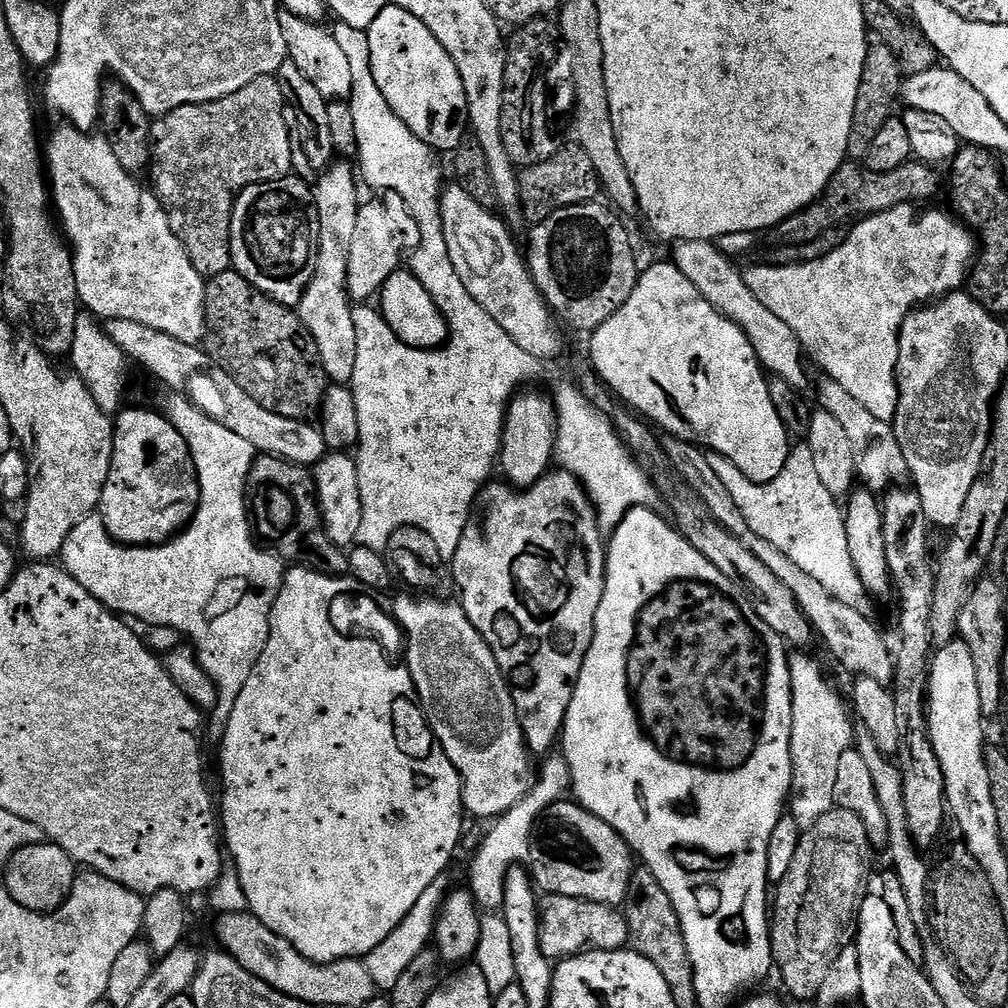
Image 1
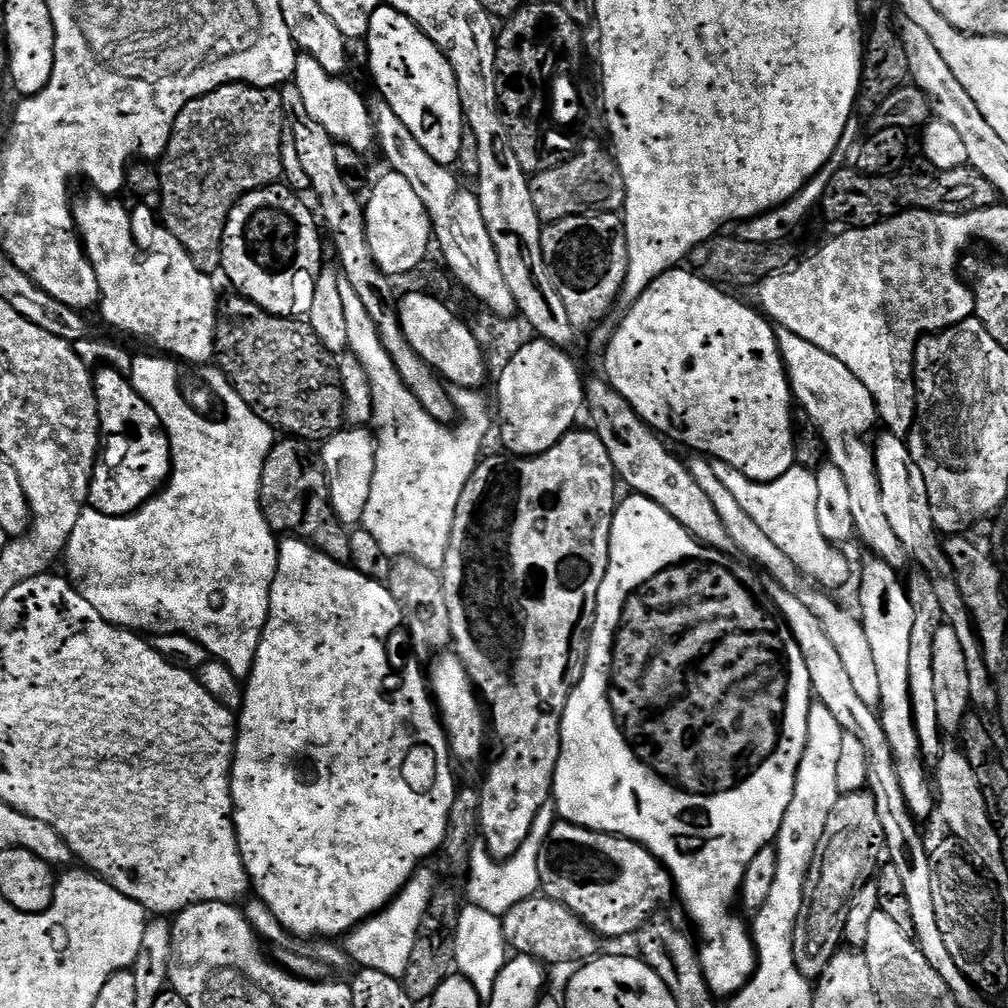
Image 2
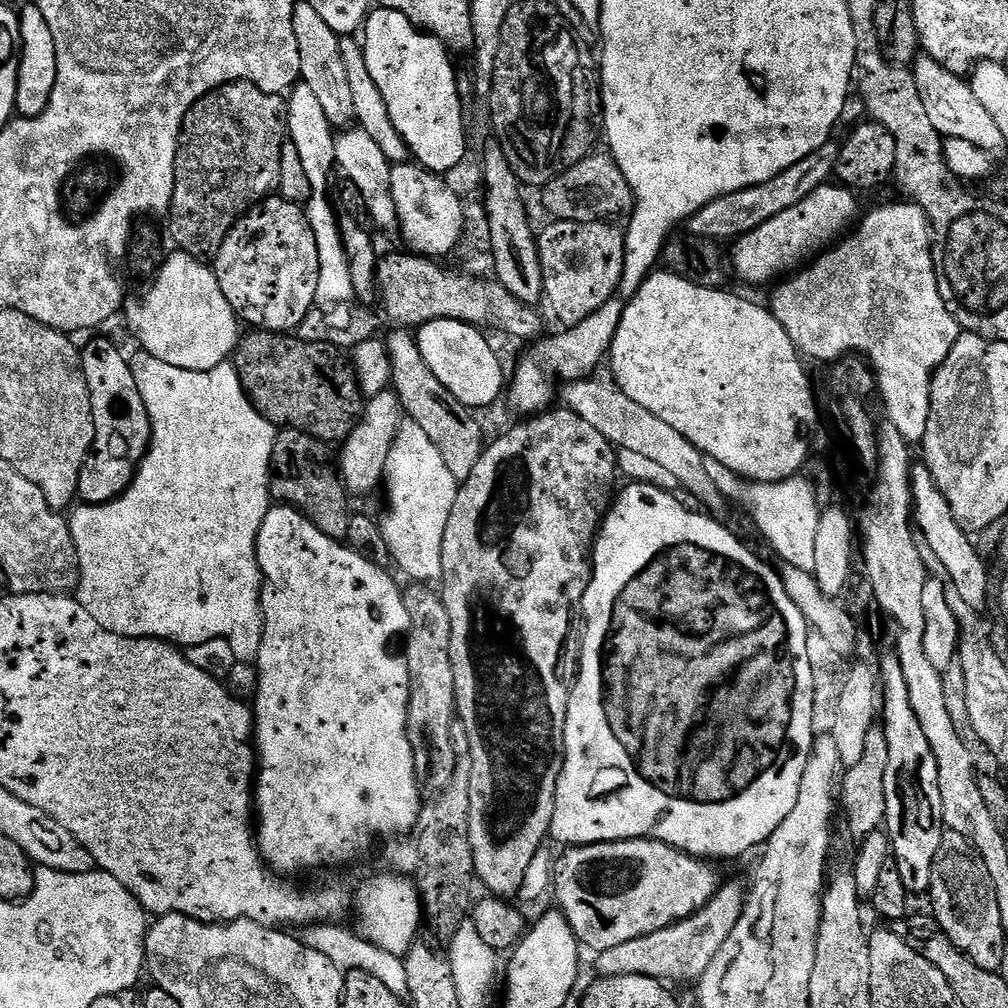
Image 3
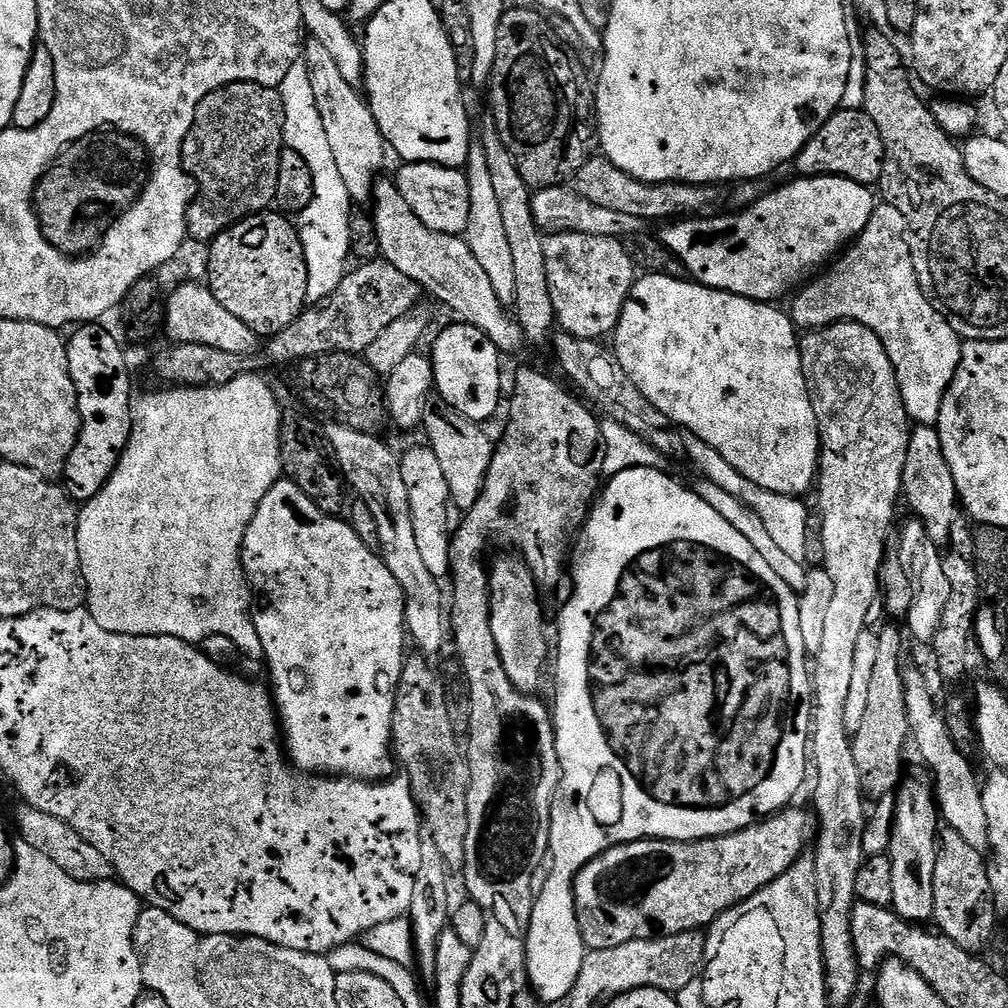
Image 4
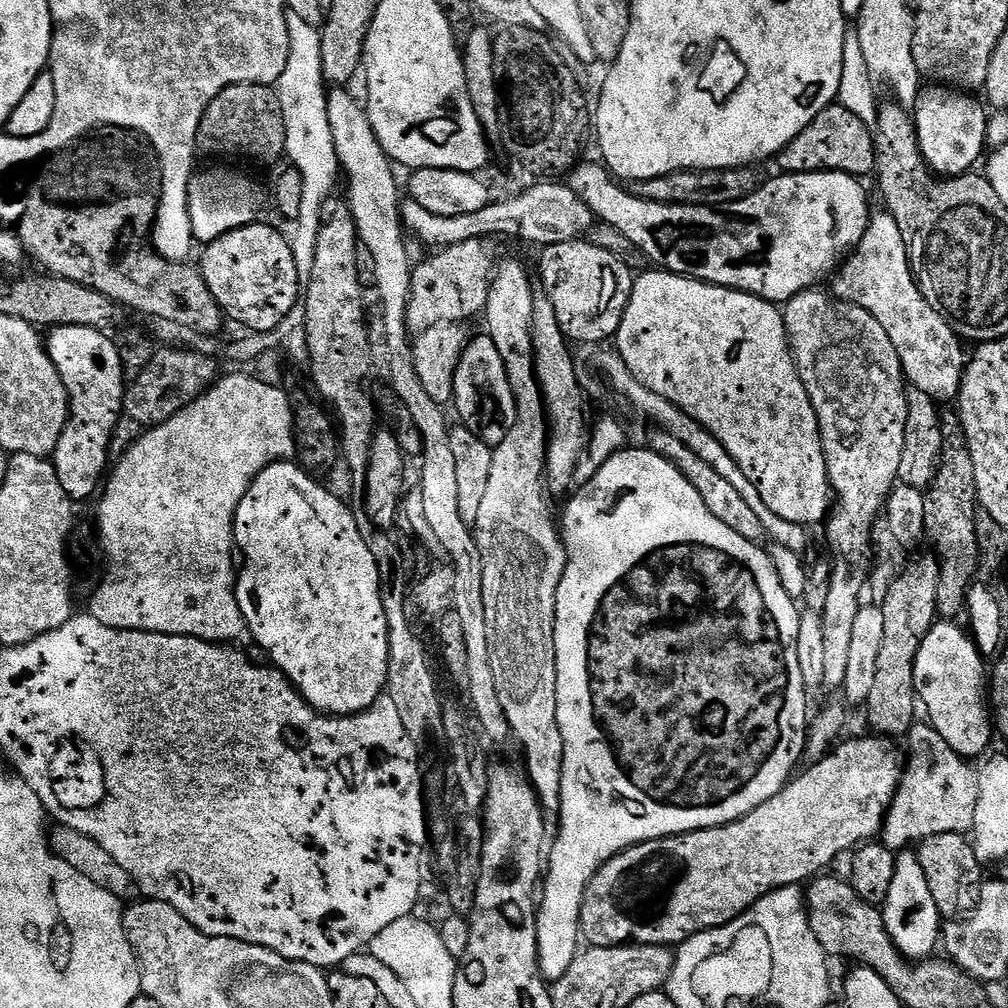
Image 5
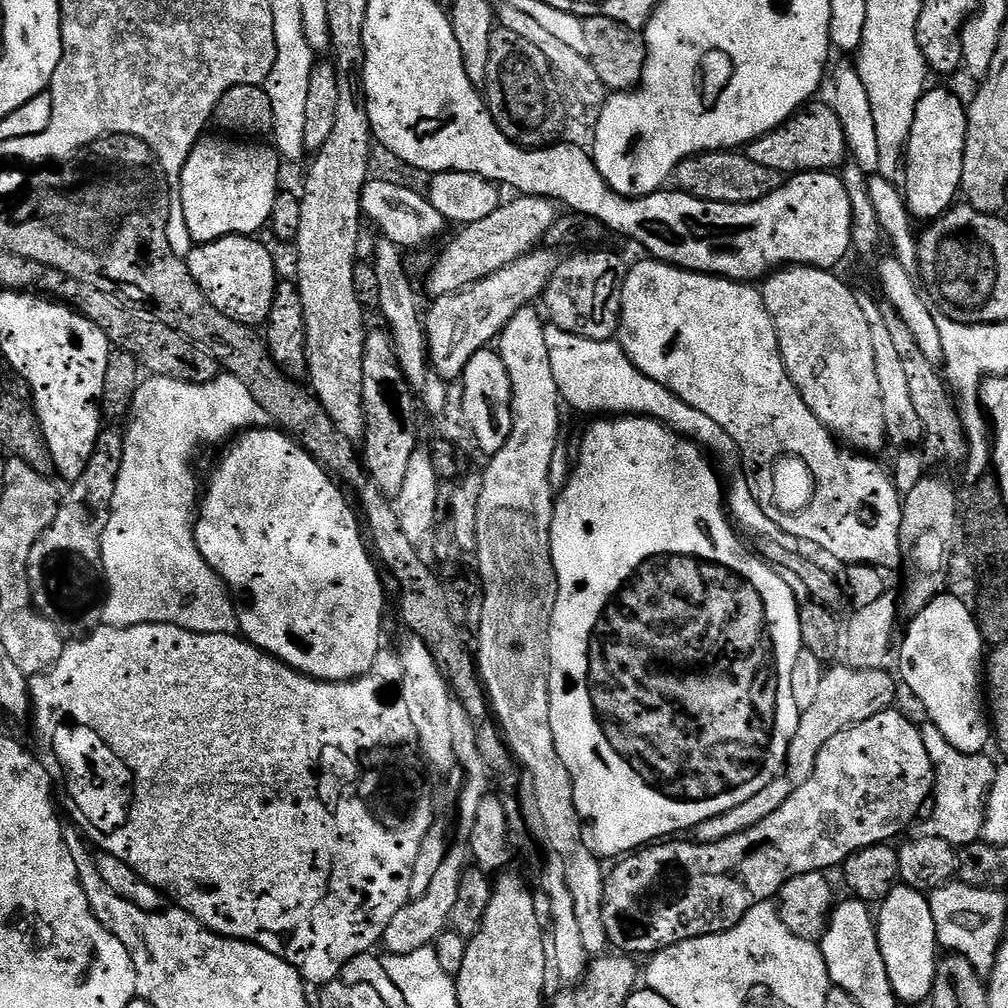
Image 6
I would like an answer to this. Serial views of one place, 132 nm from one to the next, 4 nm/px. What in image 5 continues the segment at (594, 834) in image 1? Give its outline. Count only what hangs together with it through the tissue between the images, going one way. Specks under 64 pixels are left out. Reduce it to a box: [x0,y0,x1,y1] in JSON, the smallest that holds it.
[580,734,906,948]

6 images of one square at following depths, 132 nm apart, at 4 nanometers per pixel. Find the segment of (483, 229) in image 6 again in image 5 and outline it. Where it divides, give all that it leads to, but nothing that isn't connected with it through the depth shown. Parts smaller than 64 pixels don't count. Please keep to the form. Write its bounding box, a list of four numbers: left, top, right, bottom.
[406,239,494,334]

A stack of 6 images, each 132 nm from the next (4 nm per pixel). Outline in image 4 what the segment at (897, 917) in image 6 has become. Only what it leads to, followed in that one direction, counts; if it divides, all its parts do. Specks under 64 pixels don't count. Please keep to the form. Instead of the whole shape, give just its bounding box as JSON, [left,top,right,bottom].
[887,775,942,922]

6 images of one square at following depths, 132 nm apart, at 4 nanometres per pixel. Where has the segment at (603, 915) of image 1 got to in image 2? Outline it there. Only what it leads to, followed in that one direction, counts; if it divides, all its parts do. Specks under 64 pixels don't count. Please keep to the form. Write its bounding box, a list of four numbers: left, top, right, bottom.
[502,894,600,964]

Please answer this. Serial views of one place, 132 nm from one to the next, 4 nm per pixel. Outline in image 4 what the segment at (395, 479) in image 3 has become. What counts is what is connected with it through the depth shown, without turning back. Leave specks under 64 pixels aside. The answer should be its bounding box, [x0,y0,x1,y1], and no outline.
[400,447,452,581]

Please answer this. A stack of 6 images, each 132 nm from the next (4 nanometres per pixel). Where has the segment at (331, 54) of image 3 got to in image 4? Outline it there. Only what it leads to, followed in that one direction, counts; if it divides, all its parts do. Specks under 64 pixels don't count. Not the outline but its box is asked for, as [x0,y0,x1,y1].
[302,39,386,206]

